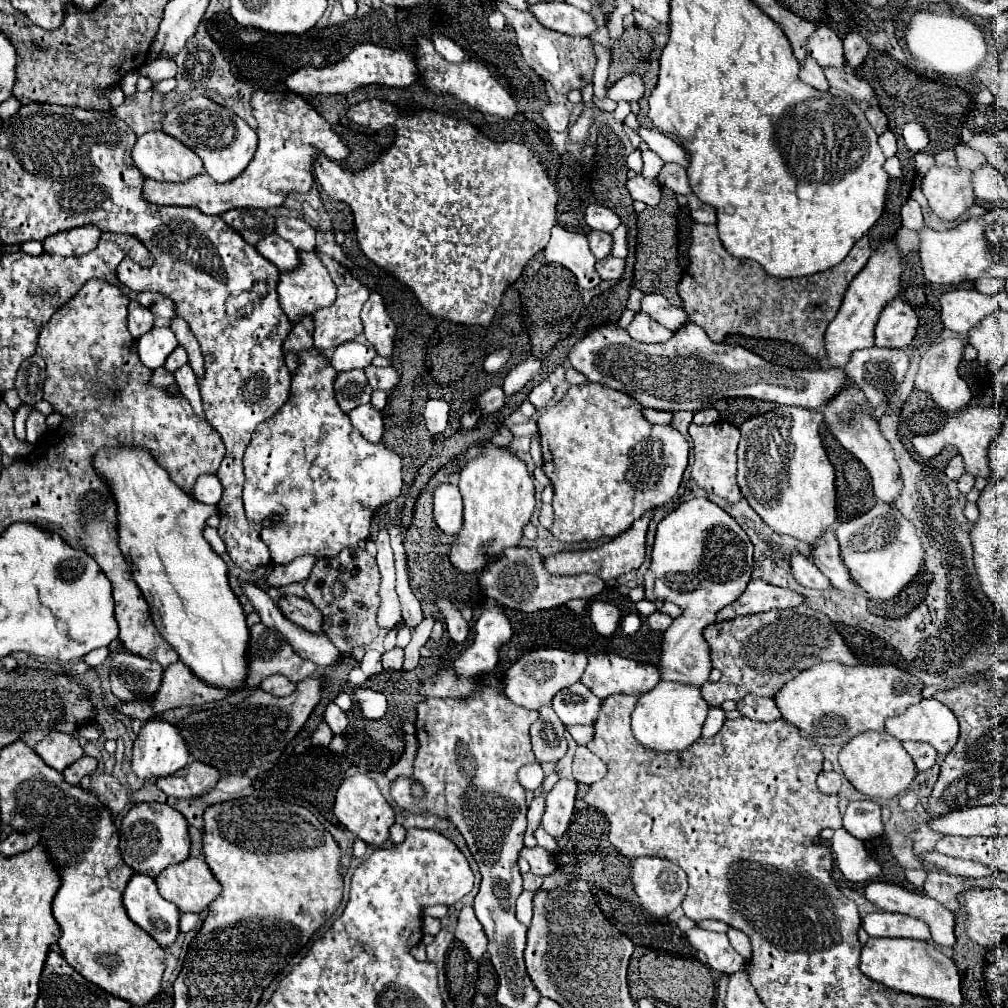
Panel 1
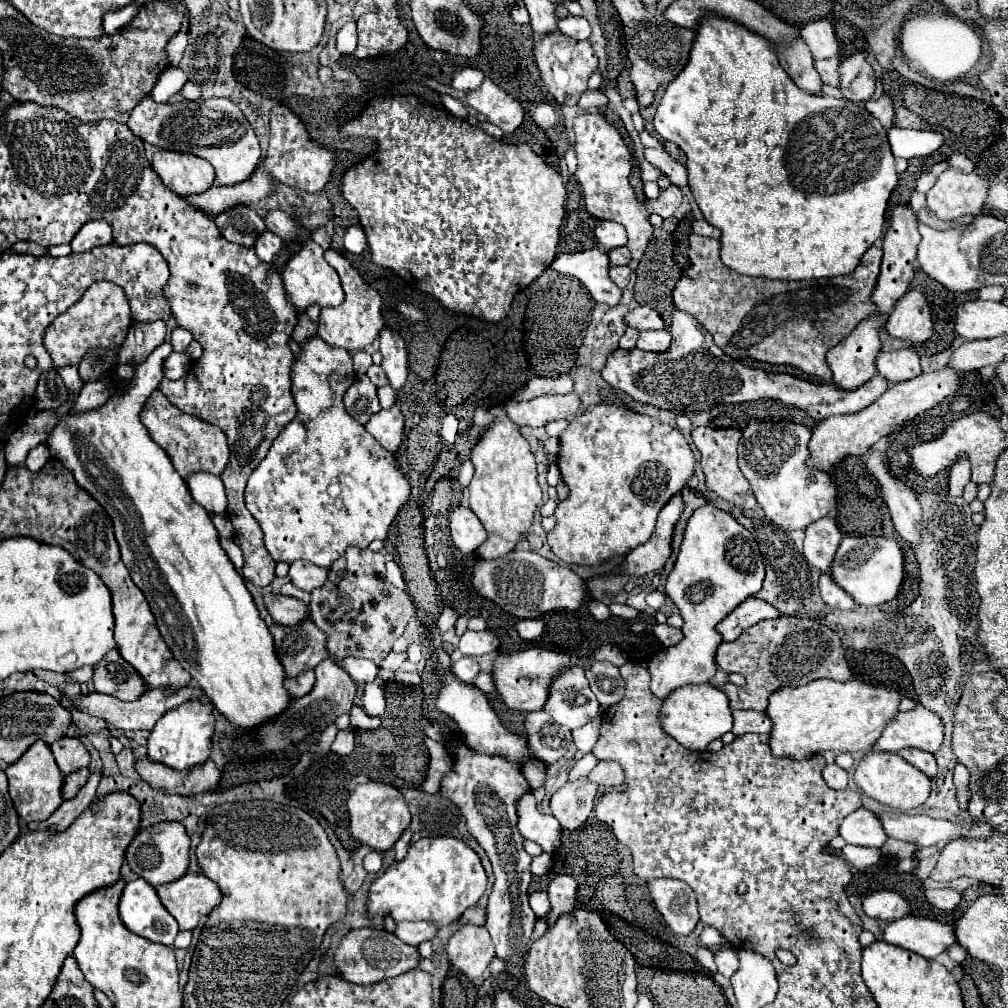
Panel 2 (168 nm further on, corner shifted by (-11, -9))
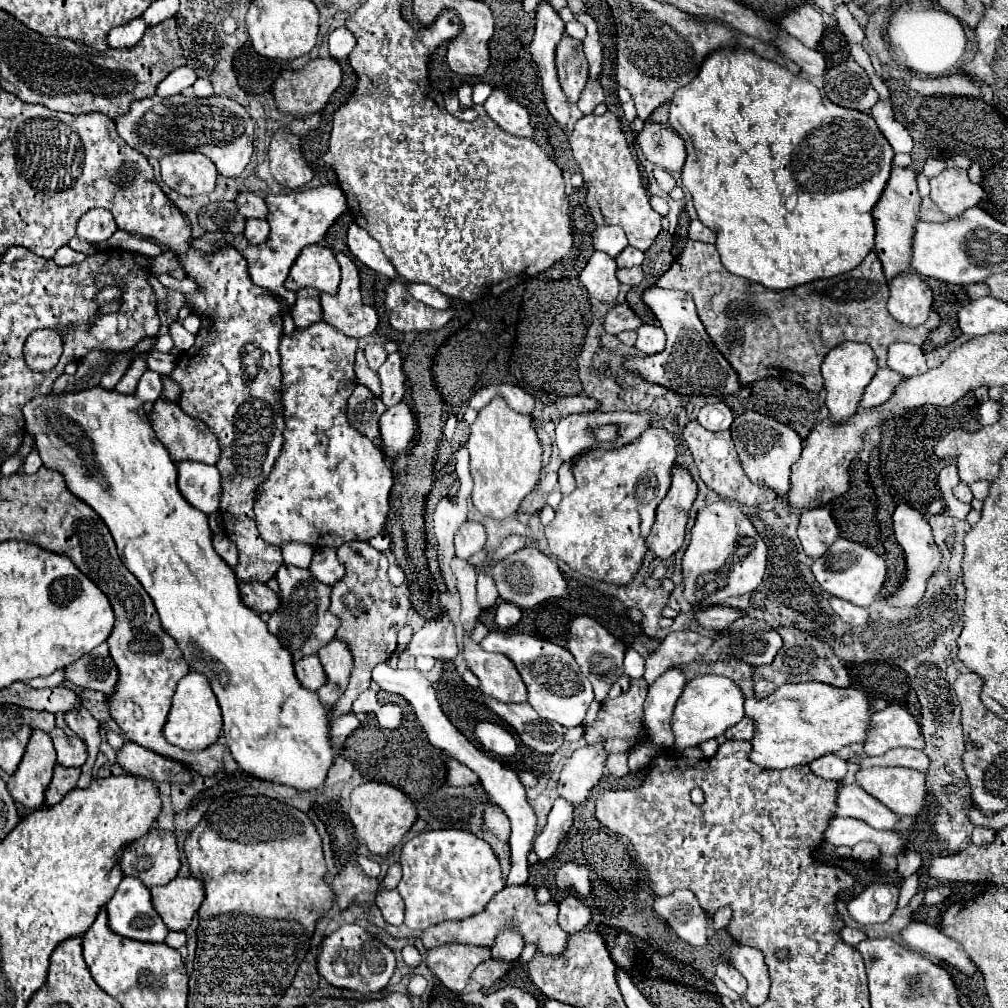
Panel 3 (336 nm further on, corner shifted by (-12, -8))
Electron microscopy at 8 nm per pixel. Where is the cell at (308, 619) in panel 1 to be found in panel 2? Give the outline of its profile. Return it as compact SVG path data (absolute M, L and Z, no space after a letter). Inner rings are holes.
M264 594L264 604L276 624L292 626L304 620L308 614L308 606L302 600L282 596L282 594Z

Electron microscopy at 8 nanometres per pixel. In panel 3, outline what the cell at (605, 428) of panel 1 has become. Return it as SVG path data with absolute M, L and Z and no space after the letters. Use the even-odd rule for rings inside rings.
M647 427L641 437L629 445L605 451L605 449L589 449L581 453L573 461L573 475L577 481L577 487L571 495L565 495L559 503L555 519L545 527L545 535L549 541L549 551L565 561L573 571L615 583L615 585L627 585L633 575L637 573L643 555L647 551L645 537L651 531L651 525L655 521L655 509L667 495L671 487L671 473L675 467L677 457L677 441L665 427Z

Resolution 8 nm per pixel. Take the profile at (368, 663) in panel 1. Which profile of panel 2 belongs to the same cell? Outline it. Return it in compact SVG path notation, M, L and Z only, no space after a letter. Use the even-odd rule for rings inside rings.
M390 652L388 658L382 662L380 668L386 668L386 670L398 670L402 666L402 662L406 660L406 652Z

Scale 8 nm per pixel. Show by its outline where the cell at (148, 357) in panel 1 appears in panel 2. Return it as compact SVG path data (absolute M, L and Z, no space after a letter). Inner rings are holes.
M170 342L158 346L142 364L136 366L132 384L120 394L114 394L114 398L100 408L60 414L56 426L48 434L46 444L52 458L60 460L64 468L74 474L78 486L84 488L112 518L122 560L134 584L144 592L158 630L176 660L192 674L208 700L230 722L234 734L252 734L264 722L278 718L294 698L284 688L286 674L274 652L272 634L258 616L258 608L244 584L244 578L236 572L234 564L220 548L218 532L210 520L210 514L194 502L184 478L180 478L180 474L174 470L168 454L156 446L140 422L140 412L146 400L164 378L162 362L170 352Z

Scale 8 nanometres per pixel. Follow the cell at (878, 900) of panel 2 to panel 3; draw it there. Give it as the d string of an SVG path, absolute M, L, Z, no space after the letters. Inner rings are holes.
M873 883L861 895L849 901L847 909L851 917L861 925L885 923L897 907L899 889L887 883Z

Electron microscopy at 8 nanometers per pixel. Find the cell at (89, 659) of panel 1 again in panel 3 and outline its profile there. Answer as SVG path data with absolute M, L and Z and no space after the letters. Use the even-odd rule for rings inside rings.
M61 669L61 671L55 671L55 673L51 673L51 675L47 675L47 677L39 677L39 679L33 679L33 681L29 681L29 685L31 687L59 687L61 683L65 681L65 671Z

